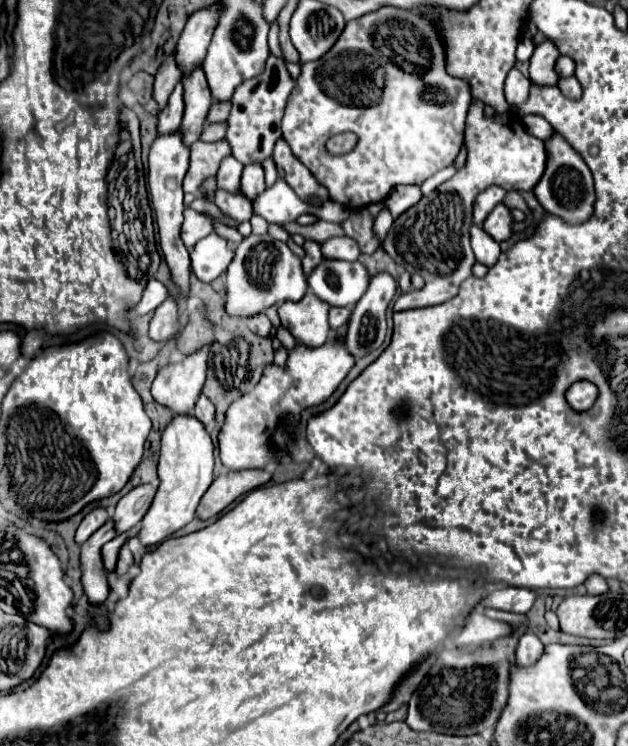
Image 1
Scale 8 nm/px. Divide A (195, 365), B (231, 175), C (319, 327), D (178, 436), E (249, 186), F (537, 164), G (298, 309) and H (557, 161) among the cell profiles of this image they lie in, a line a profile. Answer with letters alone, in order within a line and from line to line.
A
B
C G
D
E
F
H

